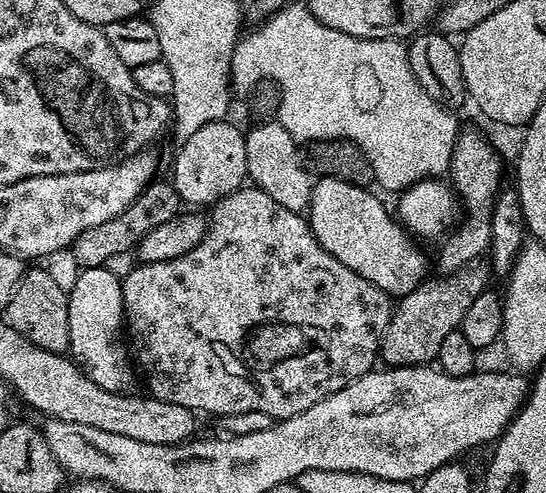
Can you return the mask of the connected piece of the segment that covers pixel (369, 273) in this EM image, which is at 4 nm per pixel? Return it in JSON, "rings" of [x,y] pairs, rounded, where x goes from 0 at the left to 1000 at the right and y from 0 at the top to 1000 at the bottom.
{"rings":[[[582,359],[573,371],[562,448],[577,487],[584,487],[588,501],[606,511],[621,535],[636,535],[643,552],[665,560],[665,568],[687,576],[703,596],[733,609],[769,572],[780,570],[778,515],[756,493],[758,477],[683,389],[619,361]]]}

